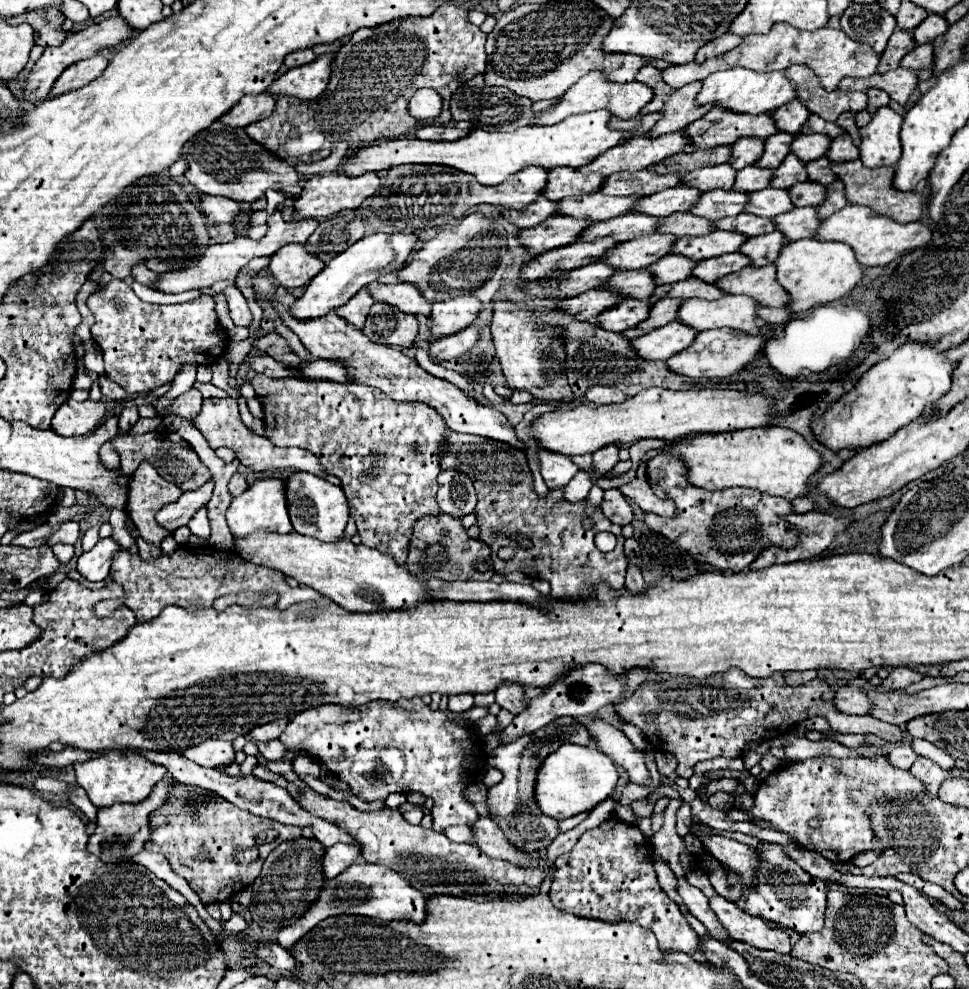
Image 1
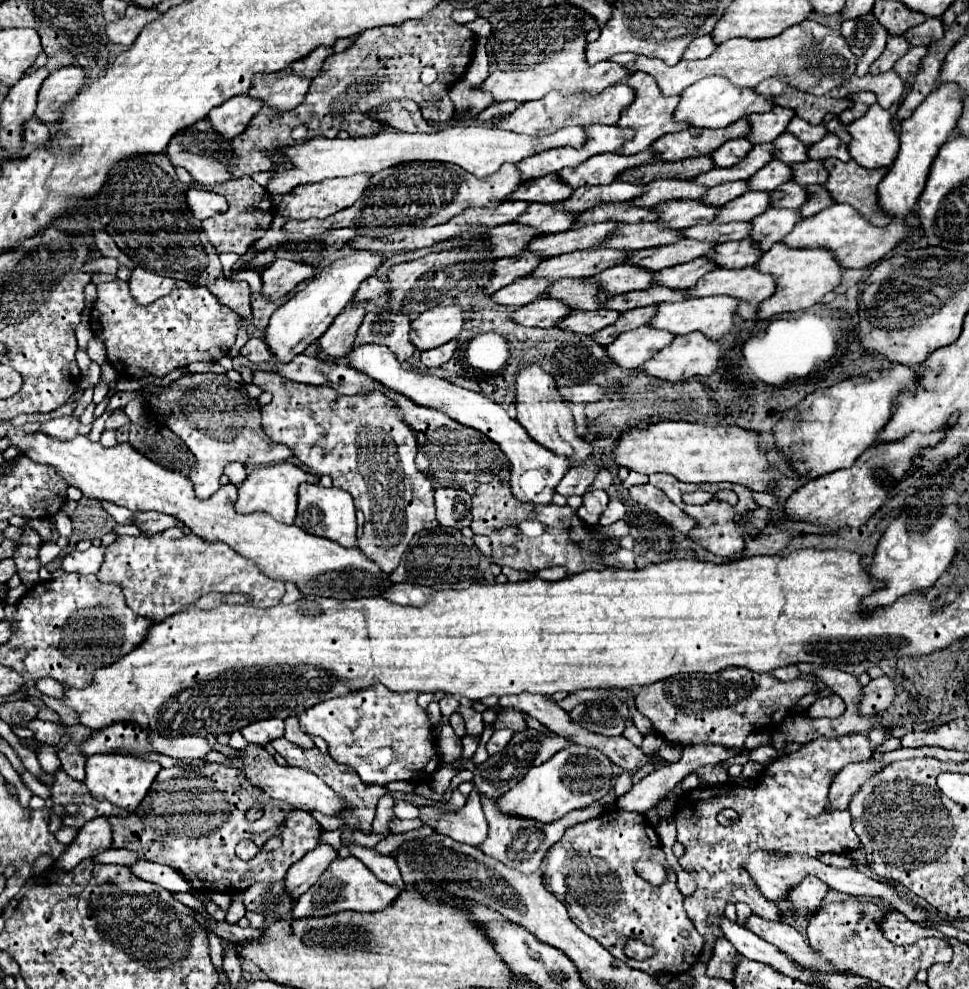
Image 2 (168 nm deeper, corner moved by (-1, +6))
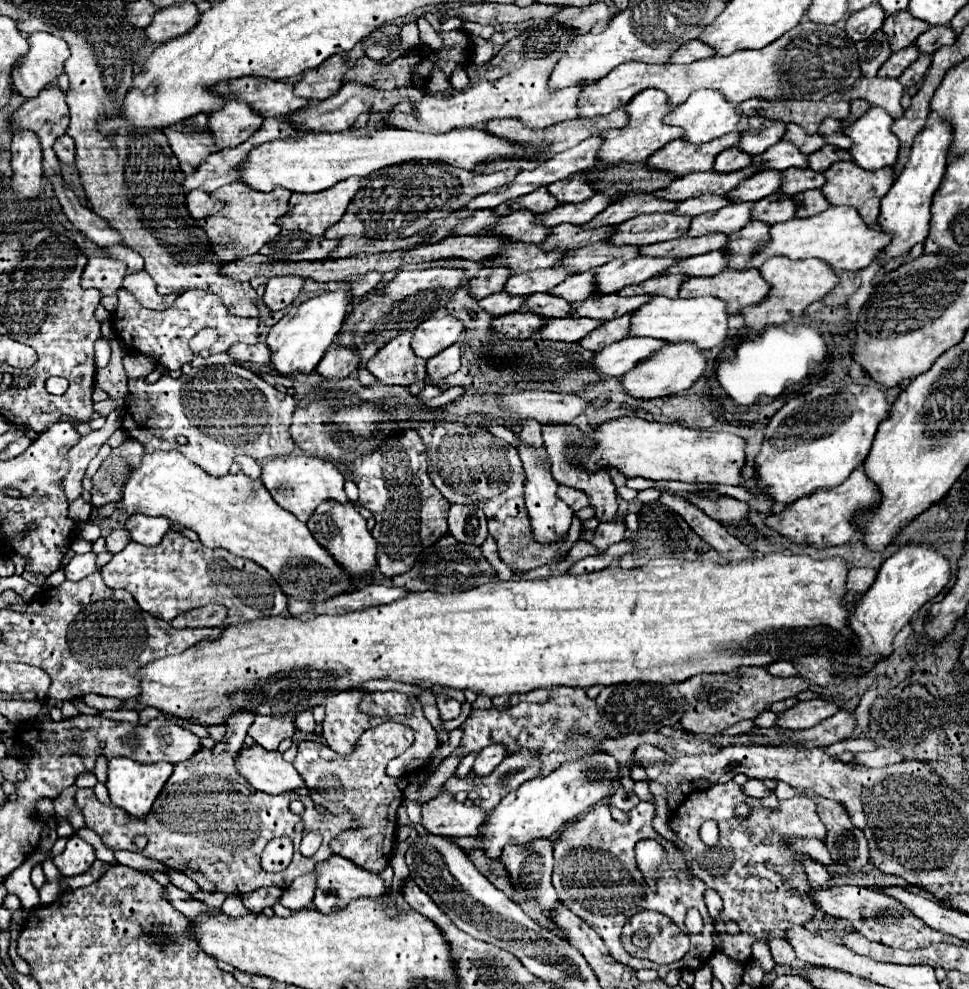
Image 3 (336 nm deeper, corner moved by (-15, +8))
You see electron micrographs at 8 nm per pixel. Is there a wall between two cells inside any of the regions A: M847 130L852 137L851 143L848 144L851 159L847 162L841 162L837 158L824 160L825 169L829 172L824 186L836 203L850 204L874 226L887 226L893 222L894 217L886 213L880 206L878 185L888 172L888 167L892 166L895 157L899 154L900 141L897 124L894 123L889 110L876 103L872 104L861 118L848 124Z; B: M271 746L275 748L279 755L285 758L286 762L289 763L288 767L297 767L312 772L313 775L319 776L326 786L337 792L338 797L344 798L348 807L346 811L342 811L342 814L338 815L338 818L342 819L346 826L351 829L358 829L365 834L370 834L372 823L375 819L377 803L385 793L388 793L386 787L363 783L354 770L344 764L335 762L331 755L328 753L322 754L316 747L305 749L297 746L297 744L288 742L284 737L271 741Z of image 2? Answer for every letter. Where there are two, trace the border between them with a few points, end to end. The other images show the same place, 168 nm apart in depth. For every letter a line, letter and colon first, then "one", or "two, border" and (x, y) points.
A: two, border (851, 159), (867, 168), (887, 167)
B: one

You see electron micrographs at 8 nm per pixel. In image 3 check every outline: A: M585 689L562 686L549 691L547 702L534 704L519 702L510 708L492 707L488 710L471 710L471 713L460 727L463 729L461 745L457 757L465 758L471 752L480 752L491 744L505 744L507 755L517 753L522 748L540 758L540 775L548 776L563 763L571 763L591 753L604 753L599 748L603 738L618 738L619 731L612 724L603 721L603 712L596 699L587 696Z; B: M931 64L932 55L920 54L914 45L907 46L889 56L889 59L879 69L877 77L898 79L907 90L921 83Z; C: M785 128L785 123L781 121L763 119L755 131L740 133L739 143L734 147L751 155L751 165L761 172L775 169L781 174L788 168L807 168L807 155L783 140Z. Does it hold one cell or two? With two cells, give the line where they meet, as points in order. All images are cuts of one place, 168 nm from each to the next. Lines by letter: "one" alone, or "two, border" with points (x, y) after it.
A: one
B: two, border (920, 54), (908, 66), (898, 78)
C: two, border (782, 139), (770, 145), (764, 151), (751, 156)

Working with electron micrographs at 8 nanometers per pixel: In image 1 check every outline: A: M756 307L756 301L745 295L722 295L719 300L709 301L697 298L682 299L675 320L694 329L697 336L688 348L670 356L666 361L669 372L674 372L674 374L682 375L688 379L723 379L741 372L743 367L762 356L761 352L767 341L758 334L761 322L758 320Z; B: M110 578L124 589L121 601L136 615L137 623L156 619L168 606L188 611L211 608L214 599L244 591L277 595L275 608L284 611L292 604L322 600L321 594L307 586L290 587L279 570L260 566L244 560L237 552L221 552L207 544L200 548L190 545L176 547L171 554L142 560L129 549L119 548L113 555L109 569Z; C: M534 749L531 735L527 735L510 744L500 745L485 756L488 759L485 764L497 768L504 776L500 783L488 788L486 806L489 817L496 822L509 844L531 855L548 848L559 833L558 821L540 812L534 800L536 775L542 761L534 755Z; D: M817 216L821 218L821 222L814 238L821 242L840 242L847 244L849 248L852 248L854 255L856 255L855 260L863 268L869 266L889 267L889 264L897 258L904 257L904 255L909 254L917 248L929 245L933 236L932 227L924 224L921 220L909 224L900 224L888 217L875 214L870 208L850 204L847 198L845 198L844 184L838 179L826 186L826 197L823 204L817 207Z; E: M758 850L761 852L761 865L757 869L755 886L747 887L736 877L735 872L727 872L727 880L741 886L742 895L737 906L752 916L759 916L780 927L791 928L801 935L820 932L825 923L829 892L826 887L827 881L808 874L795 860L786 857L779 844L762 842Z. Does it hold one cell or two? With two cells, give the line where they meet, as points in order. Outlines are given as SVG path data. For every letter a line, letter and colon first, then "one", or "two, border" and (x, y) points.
A: two, border (697, 333), (705, 329), (724, 326), (748, 334), (757, 334)
B: one
C: one
D: two, border (848, 202), (839, 210), (821, 219)
E: one

